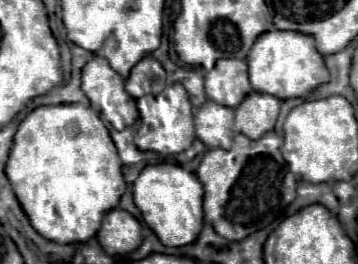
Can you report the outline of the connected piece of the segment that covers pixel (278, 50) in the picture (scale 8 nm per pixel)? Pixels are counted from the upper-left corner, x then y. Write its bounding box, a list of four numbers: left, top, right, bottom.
[247,30,329,100]

